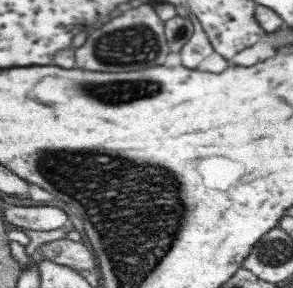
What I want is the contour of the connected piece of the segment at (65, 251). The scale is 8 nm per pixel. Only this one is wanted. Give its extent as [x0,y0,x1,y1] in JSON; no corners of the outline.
[36,238,95,271]

